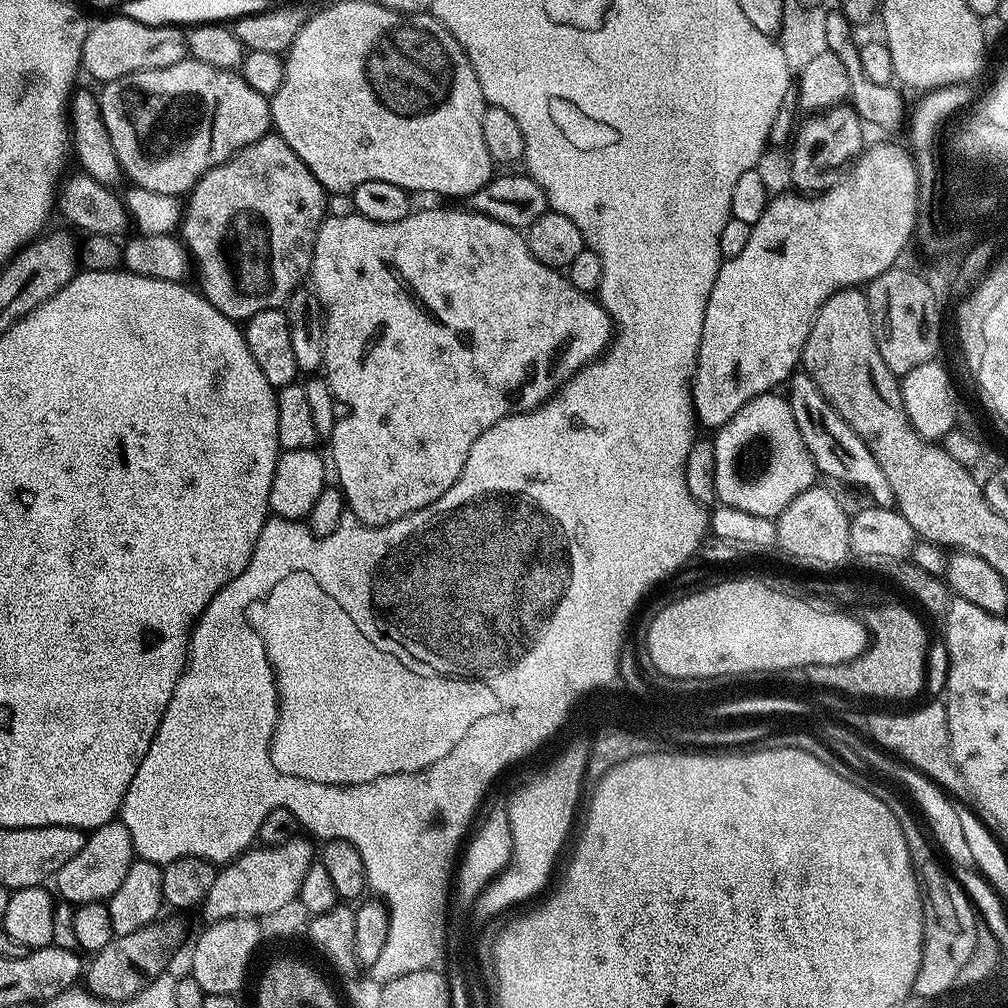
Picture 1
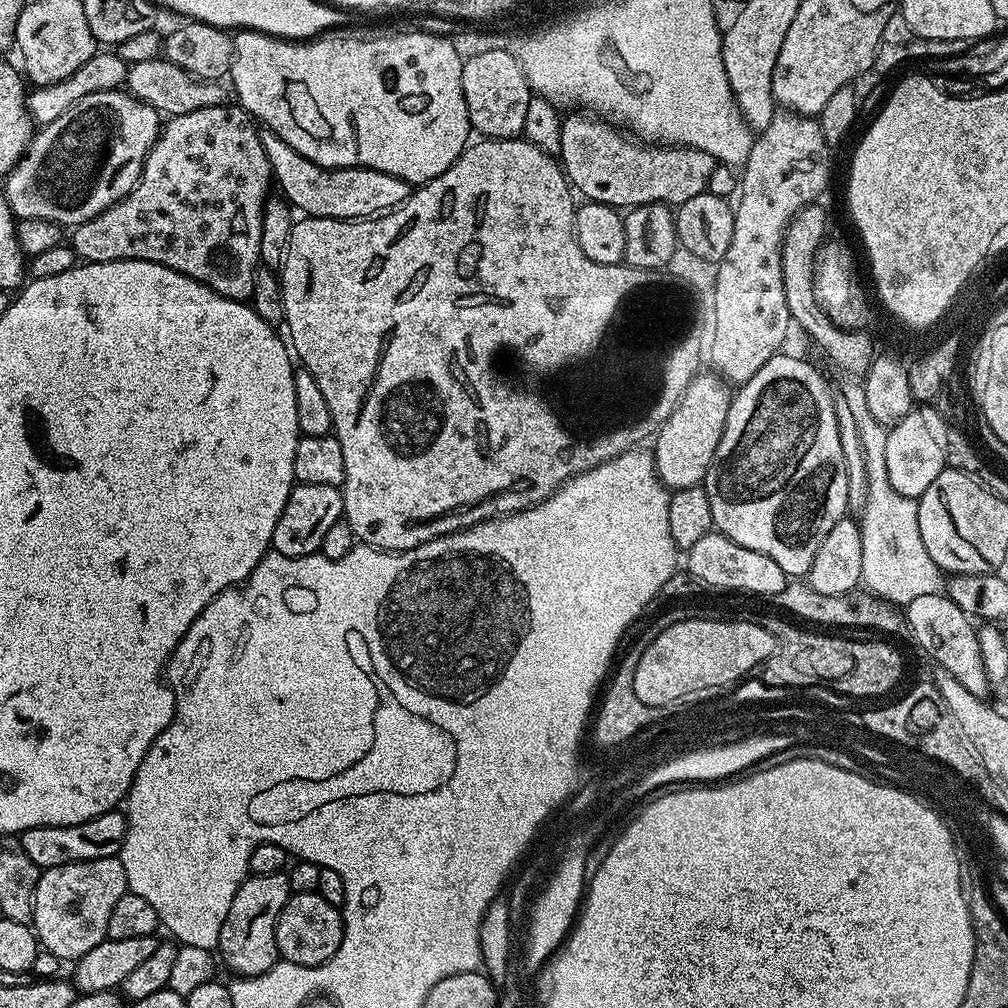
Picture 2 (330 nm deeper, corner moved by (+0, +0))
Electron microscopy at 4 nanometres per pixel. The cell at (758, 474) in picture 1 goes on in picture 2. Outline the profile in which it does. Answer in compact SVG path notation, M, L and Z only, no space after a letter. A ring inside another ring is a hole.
M777 354L771 356L763 366L745 384L739 385L733 395L732 405L726 414L726 426L722 430L722 438L718 442L718 450L714 450L714 458L710 462L710 470L704 476L702 487L710 498L710 514L715 531L728 536L738 546L746 546L746 550L758 550L758 554L766 554L766 558L774 558L778 566L790 578L807 577L810 566L814 562L814 554L818 554L818 546L822 546L822 538L830 534L834 522L845 519L849 511L846 494L846 458L842 454L842 438L838 438L838 418L834 414L836 400L828 390L828 384L820 377L819 372L804 360L796 356Z

